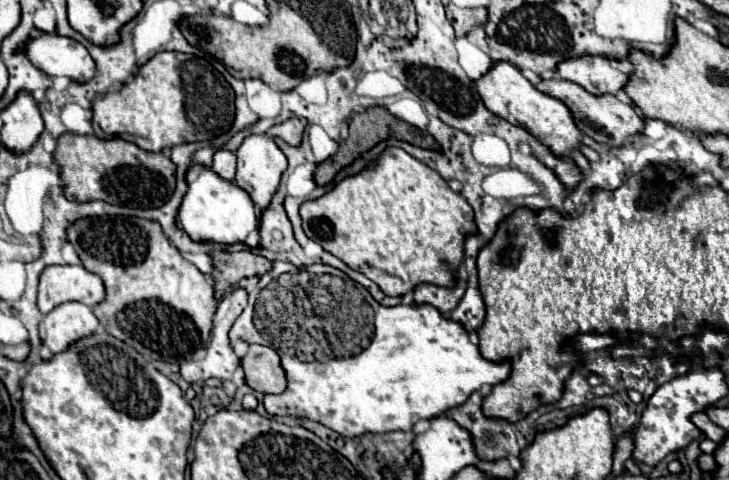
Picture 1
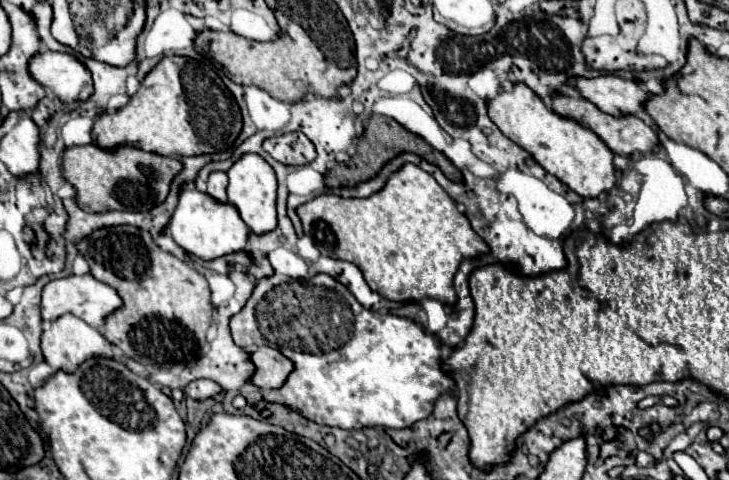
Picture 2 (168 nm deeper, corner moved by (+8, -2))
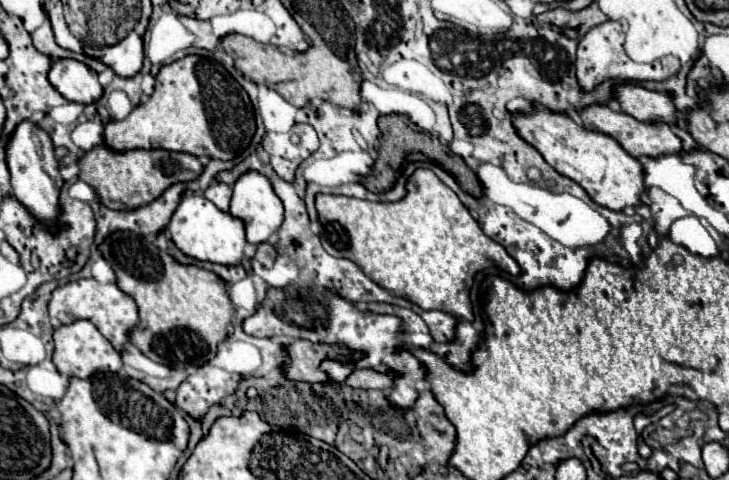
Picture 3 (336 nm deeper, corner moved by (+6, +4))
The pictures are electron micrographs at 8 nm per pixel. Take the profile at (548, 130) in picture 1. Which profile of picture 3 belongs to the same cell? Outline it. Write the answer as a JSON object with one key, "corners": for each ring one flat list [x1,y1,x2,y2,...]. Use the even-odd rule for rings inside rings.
{"corners":[[534,105,532,113,528,115,512,113,512,125,524,141,542,153,548,165,552,165,560,175,576,181,598,205,612,211,640,205,640,195,644,193,642,165,630,157,610,135,588,131,576,125,568,115,550,113,538,105]]}

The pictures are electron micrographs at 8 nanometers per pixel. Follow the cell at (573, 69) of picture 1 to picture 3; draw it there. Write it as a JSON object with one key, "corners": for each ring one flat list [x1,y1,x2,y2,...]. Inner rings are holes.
{"corners":[[620,83,620,85,614,85,614,99,620,103,620,109,626,115,630,115,638,121,664,121,668,125,672,125,676,121,676,107,672,105,672,99,666,93,650,91,636,83]]}

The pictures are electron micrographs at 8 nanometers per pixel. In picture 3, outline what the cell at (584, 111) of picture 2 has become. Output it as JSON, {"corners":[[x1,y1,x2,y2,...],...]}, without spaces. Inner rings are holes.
{"corners":[[590,105,590,107,582,109,580,117,582,117,582,123,586,129,600,131,600,133,614,137,622,145,622,149,632,157,640,157,640,155,656,157,656,155,664,155,664,153,682,151,680,139,670,131,670,127,666,123,644,123,626,113,616,113,616,111,608,109,606,105]]}

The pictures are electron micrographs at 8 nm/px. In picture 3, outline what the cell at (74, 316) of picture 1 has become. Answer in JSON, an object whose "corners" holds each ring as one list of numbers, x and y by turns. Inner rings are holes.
{"corners":[[74,321,70,325,60,325,54,329,54,365,60,373,70,377,88,379,96,371,120,371,124,367,120,353,98,333,98,327,90,321]]}

